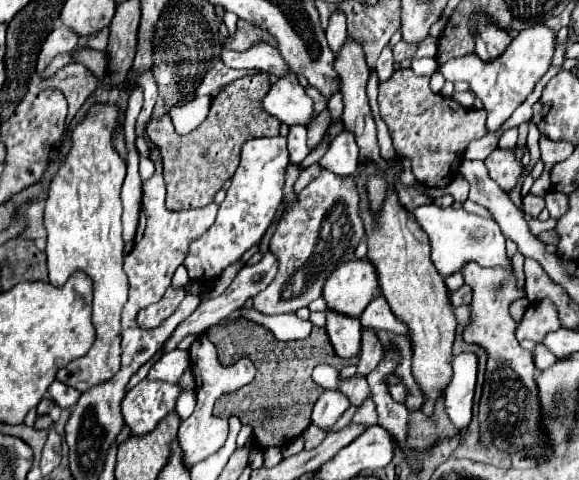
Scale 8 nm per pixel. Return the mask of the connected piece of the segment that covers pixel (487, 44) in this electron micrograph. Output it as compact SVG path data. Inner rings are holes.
M476 17L476 21L472 23L476 25L476 55L482 61L498 59L510 45L512 37L502 29L492 29L492 25L484 21L484 17Z

